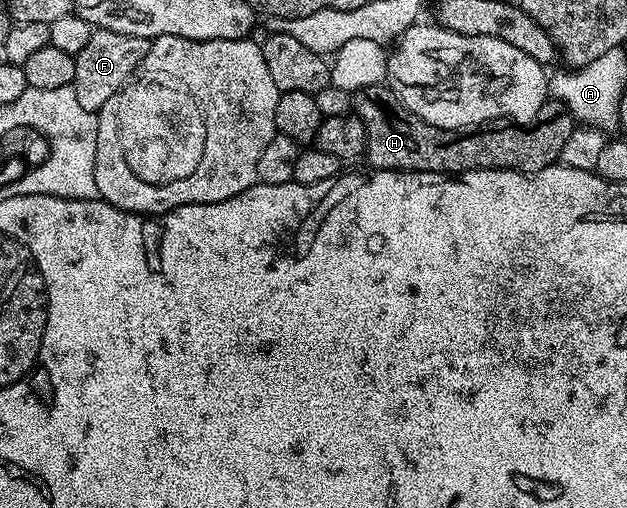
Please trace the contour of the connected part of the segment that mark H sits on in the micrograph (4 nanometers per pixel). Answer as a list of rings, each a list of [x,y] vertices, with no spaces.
[[[385,83],[373,84],[367,88],[361,88],[352,96],[353,115],[364,122],[366,131],[366,150],[364,160],[367,160],[374,170],[383,172],[440,172],[443,174],[457,174],[471,172],[481,168],[495,168],[496,170],[508,170],[509,172],[539,172],[545,168],[559,163],[564,144],[571,138],[576,127],[574,115],[559,100],[547,99],[540,110],[540,114],[534,119],[533,124],[519,126],[513,122],[505,126],[495,126],[487,122],[472,128],[441,128],[424,122],[416,114],[412,114],[396,98],[396,94]]]

